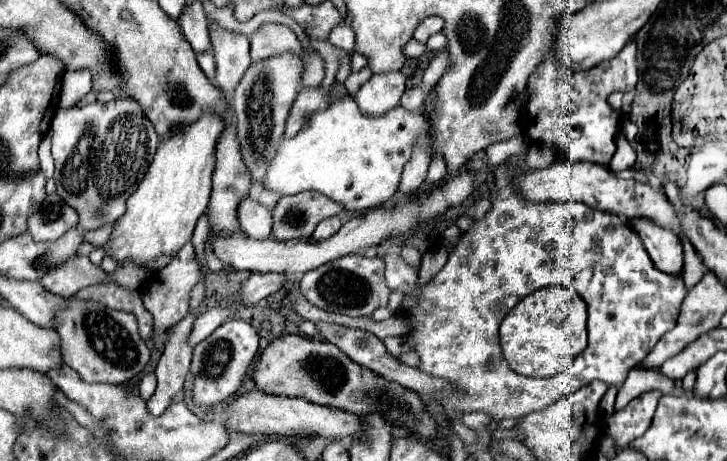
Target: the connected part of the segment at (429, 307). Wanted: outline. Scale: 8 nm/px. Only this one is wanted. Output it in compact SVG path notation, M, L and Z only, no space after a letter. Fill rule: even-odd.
M518 192L498 194L492 200L492 208L482 220L460 236L450 250L446 266L430 282L418 282L418 268L404 262L398 252L386 254L386 284L390 290L400 290L414 306L406 310L404 320L408 324L406 342L418 354L418 370L434 378L452 382L458 390L450 398L436 400L448 414L456 412L486 412L494 420L522 418L546 408L564 396L574 394L592 380L602 380L608 386L622 386L628 372L638 366L656 342L672 330L680 306L678 306L678 282L676 276L664 274L654 268L638 232L622 222L620 216L594 210L582 202L530 202ZM546 286L568 286L588 306L588 348L576 358L572 368L562 374L544 378L530 378L516 374L510 366L504 366L502 348L498 342L498 328L502 318L528 294Z

